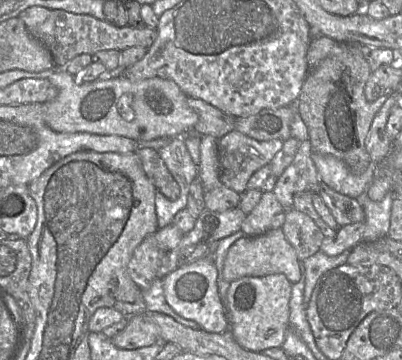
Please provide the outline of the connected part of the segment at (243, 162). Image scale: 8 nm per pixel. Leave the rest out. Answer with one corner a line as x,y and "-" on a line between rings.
236,129
225,134
218,139
220,182
242,194
252,175
271,162
283,142
259,141

